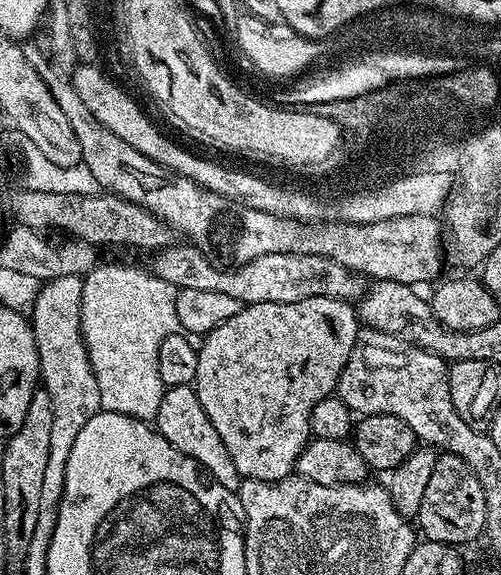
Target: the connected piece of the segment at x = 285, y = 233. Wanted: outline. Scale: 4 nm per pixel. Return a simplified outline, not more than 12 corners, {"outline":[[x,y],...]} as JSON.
{"outline":[[23,51],[101,190],[219,264],[329,257],[376,281],[441,276],[442,225],[280,218],[164,169],[94,119],[63,68]]}

